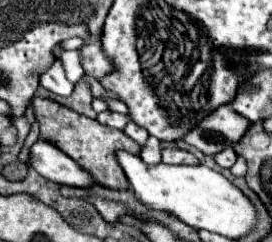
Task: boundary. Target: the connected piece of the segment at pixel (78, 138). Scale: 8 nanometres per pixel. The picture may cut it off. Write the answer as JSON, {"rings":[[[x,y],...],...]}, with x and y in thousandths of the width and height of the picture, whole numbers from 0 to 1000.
{"rings":[[[121,405],[129,438],[129,479],[151,504],[151,570],[173,587],[210,595],[217,620],[232,620],[246,645],[261,645],[305,702],[327,702],[342,719],[342,744],[386,777],[423,777],[423,785],[467,785],[474,744],[460,736],[460,711],[445,702],[445,678],[423,653],[430,620],[467,620],[482,636],[518,628],[518,603],[489,587],[452,537],[415,537],[371,521],[357,496],[335,496],[320,479],[298,479],[195,413],[158,413],[158,405]]]}

